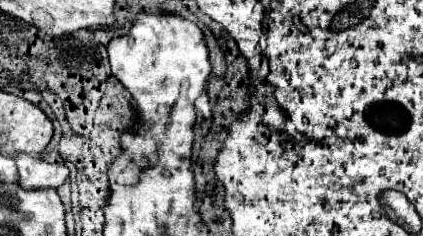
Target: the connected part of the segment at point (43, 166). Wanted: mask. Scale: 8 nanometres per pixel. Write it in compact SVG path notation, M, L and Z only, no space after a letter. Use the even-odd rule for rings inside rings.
M18 154L18 182L24 188L58 188L68 180L68 168L64 164L50 164L38 154Z

